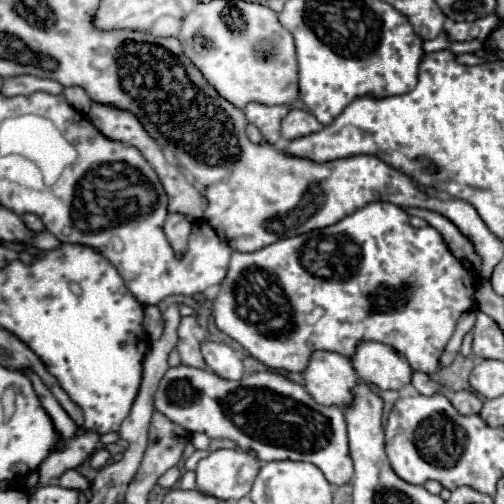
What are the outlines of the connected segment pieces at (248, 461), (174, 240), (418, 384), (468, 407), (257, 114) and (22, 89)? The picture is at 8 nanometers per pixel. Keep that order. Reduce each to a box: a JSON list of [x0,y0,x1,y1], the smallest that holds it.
[[195,448,261,502],[165,214,191,256],[411,372,441,396],[451,390,483,414],[245,104,289,144],[3,76,63,96]]

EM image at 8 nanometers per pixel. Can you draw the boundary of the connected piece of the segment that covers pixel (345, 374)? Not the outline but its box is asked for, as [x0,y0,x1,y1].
[303,352,359,406]

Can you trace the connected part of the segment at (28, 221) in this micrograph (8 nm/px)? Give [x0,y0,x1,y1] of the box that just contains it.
[21,214,45,232]

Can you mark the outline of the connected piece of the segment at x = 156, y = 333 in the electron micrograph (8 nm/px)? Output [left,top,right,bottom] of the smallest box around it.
[143,306,163,340]

